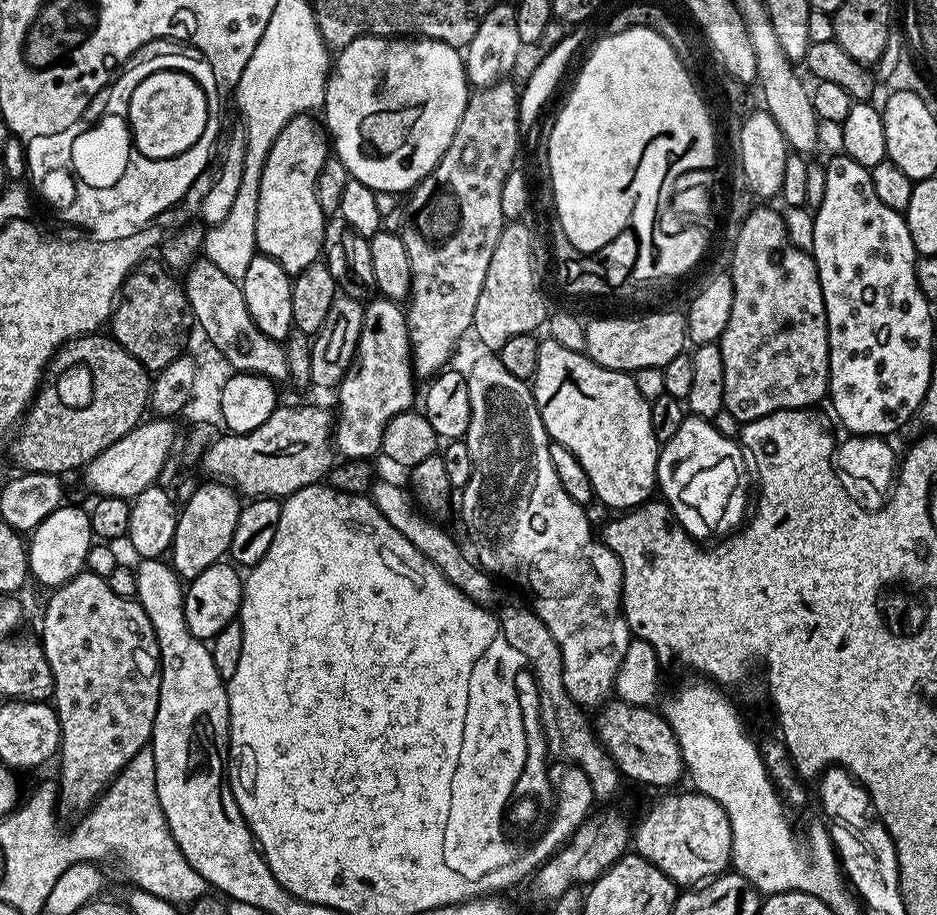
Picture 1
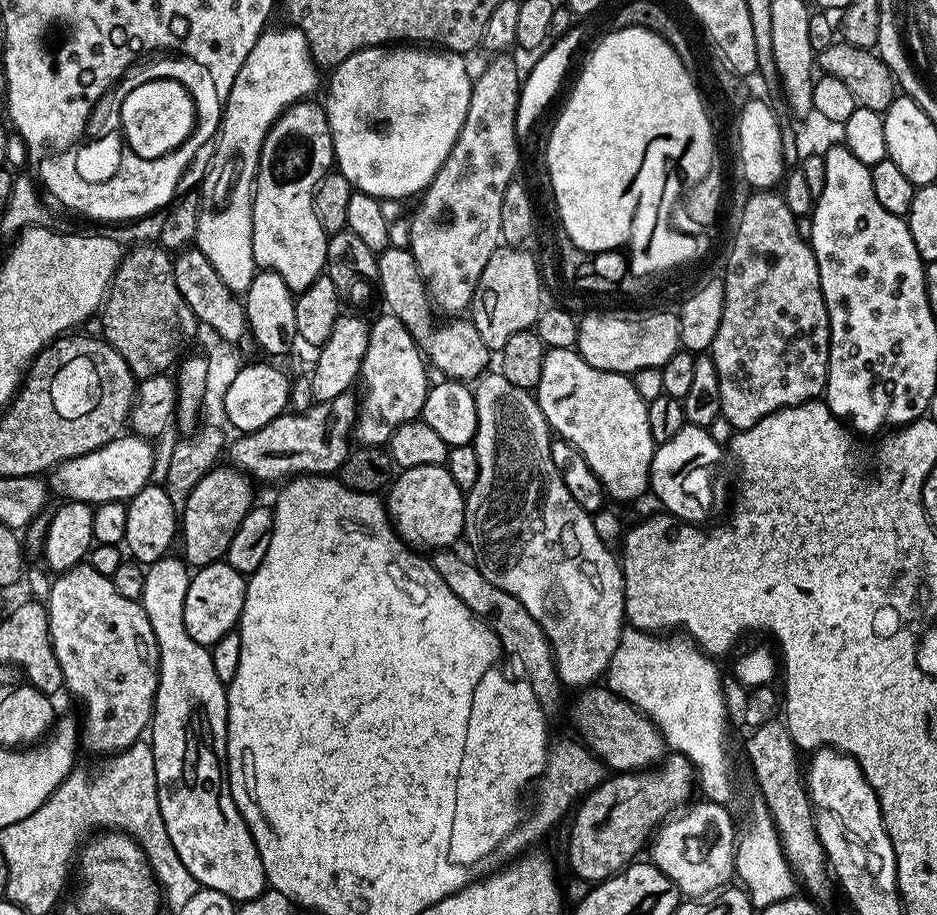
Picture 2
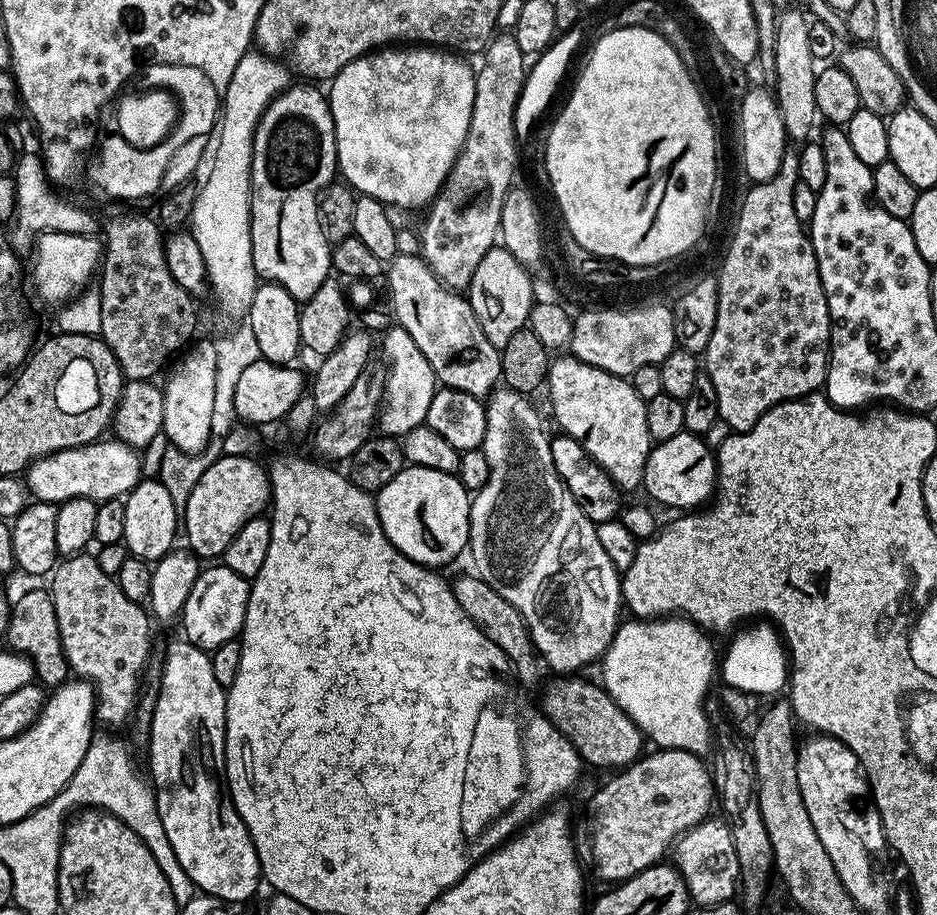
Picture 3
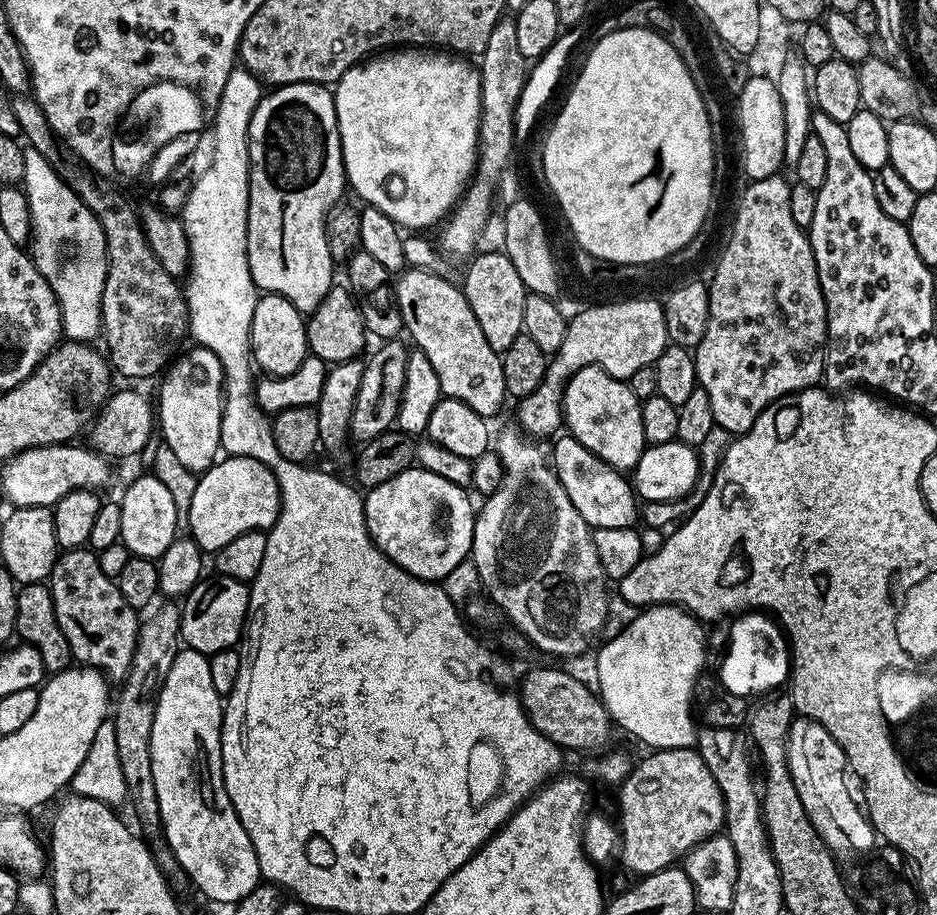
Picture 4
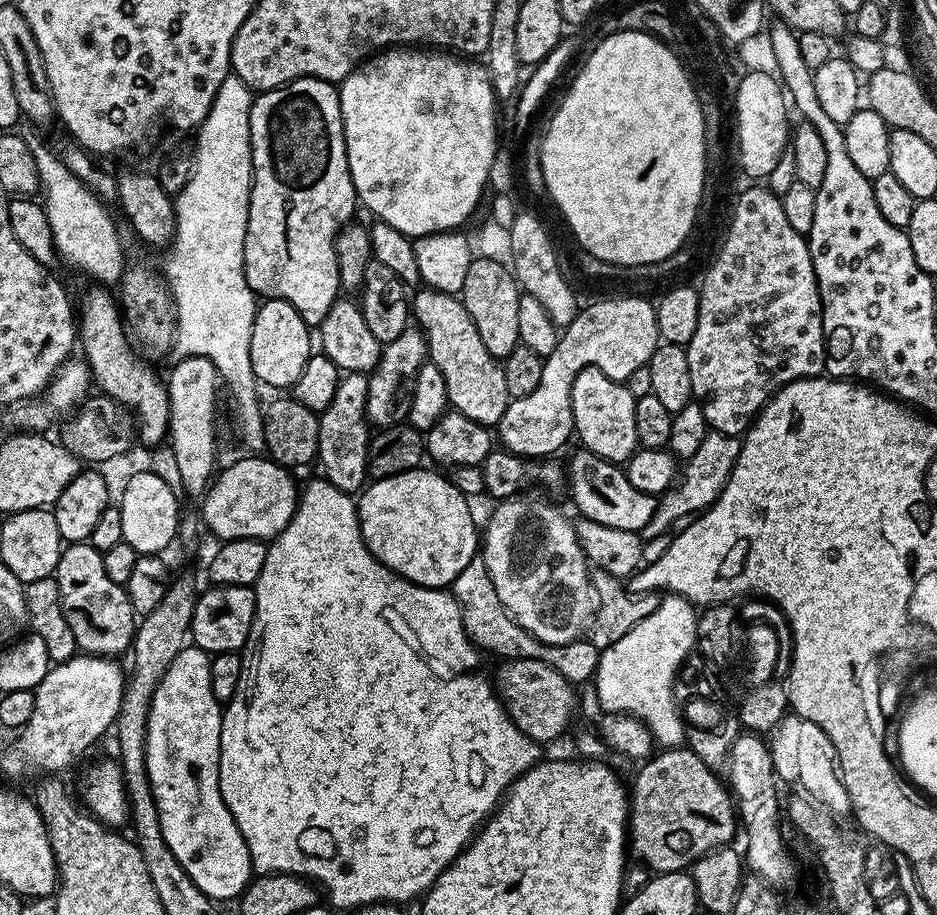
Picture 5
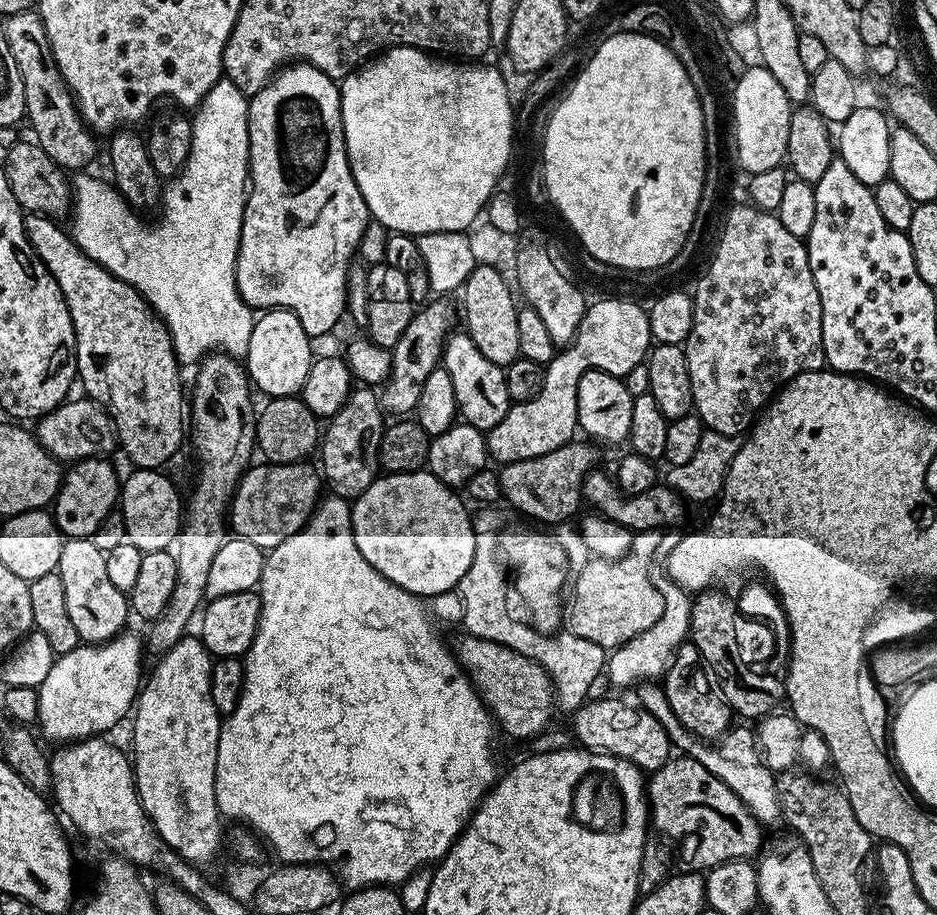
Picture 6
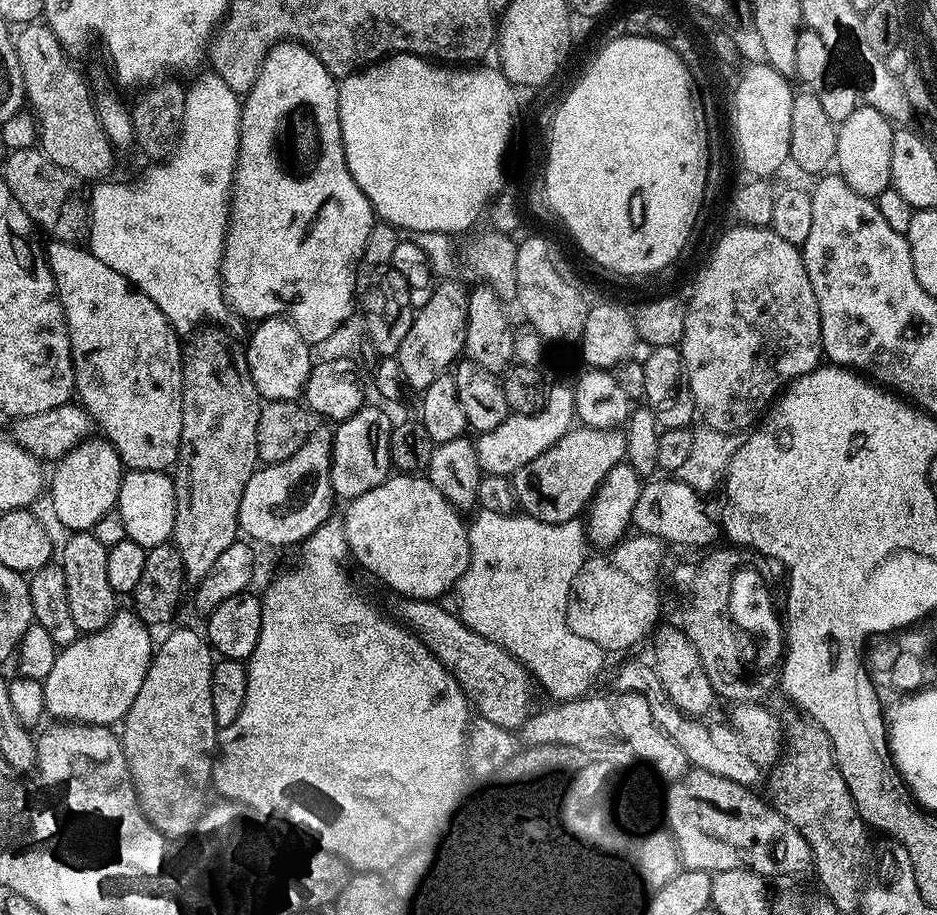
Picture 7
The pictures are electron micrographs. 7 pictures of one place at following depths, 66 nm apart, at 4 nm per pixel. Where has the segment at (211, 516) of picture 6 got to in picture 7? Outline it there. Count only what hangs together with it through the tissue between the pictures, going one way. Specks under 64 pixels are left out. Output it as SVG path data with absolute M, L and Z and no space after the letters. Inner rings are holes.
M205 327L195 337L197 340L192 344L192 353L189 356L187 353L184 369L182 434L180 451L174 465L176 521L172 540L182 558L185 577L193 582L206 578L206 574L210 574L210 566L214 566L214 561L221 556L222 550L237 543L240 532L242 490L246 490L246 482L250 482L252 473L258 467L256 439L262 397L254 386L254 378L250 378L245 345L241 341L239 344L230 333L223 332L220 328L223 327Z

